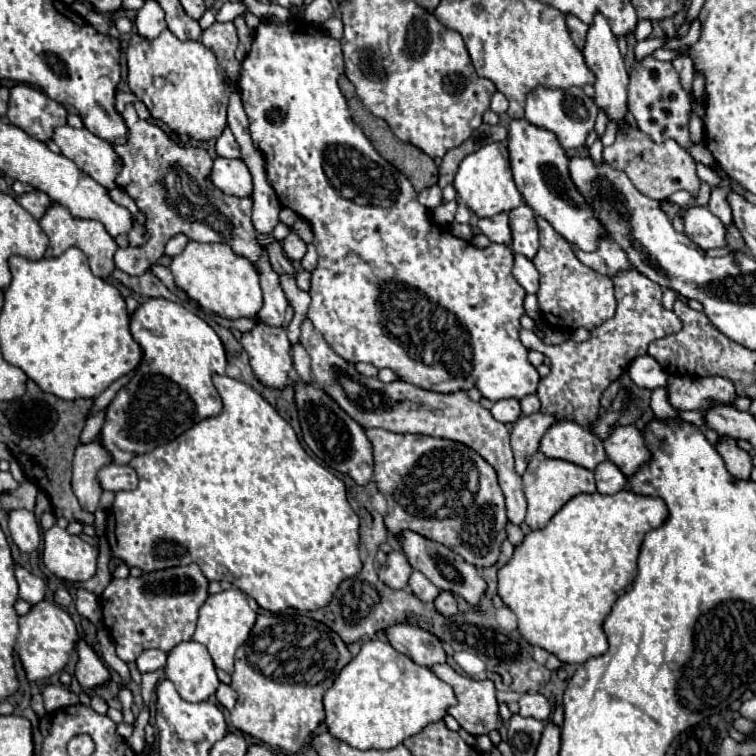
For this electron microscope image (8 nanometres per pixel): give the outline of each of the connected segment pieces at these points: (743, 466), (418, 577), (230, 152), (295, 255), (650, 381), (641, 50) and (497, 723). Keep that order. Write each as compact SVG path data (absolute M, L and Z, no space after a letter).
M721 435L715 447L717 447L719 455L723 457L727 471L733 477L737 477L737 479L749 479L749 473L751 473L751 467L753 467L751 465L751 457L749 457L749 453L745 449L741 449L737 445L737 439Z
M413 571L411 573L411 579L409 579L409 587L411 591L425 603L433 603L435 597L439 595L441 589L437 589L421 571Z
M229 127L217 139L217 155L219 157L227 157L227 159L239 159L241 157L239 145L237 145L237 141L235 141L235 137L233 137L233 133L231 133Z
M289 233L289 235L281 241L281 245L283 245L285 255L287 255L289 259L293 259L293 261L301 261L303 255L305 255L305 251L307 251L305 241L303 241L297 233Z
M649 355L637 357L631 365L629 365L629 377L637 387L645 387L645 389L657 389L663 387L667 391L669 381L667 381L667 373L663 371L663 367Z
M666 37L661 38L648 38L643 41L638 41L635 49L634 49L634 56L637 62L642 61L646 56L653 53L654 50L661 48L665 41Z
M447 663L443 665L433 665L431 667L433 673L443 679L445 683L449 683L457 695L457 705L455 707L449 707L449 715L455 717L455 721L473 737L479 737L479 735L489 735L491 731L499 731L503 727L503 719L499 715L499 703L497 703L497 697L495 697L495 685L493 681L475 681L467 675L459 675L455 669L451 669Z

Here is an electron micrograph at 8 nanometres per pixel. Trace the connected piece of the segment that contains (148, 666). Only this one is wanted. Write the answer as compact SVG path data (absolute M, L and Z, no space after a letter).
M147 649L139 655L137 659L137 669L141 673L147 673L147 671L155 671L159 667L163 667L167 661L167 653L161 651L161 649Z

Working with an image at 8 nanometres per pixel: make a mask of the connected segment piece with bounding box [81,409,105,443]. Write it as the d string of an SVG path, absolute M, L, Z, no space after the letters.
M103 409L103 411L97 411L95 415L91 415L91 417L87 419L85 429L83 429L83 433L81 433L81 443L89 443L91 439L95 439L95 435L101 431L103 423L105 423L105 409Z

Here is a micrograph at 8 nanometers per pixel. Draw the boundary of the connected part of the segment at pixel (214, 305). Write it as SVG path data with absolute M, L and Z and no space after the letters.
M189 241L181 255L171 259L171 275L177 287L185 289L193 301L197 301L205 311L239 319L255 317L263 305L259 275L253 263L245 257L237 257L233 249L225 243L197 243Z

